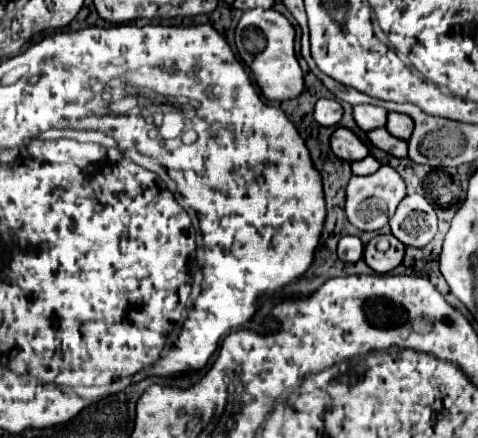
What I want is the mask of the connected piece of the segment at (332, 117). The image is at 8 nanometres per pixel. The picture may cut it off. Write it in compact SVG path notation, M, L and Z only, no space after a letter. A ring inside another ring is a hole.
M319 99L315 105L315 121L329 127L337 125L343 117L343 107L335 99Z

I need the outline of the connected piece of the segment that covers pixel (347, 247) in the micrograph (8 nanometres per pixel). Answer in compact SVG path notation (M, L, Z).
M343 237L337 245L337 253L343 261L357 263L363 257L363 243L359 237Z

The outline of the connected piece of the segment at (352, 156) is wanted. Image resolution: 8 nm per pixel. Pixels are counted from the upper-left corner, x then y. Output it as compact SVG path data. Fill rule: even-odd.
M337 127L331 135L331 149L343 161L357 161L369 155L367 145L349 129Z

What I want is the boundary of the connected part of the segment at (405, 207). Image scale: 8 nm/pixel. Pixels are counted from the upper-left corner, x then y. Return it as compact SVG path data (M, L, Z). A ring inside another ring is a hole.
M407 195L389 225L403 245L425 247L437 233L437 215L423 195Z

